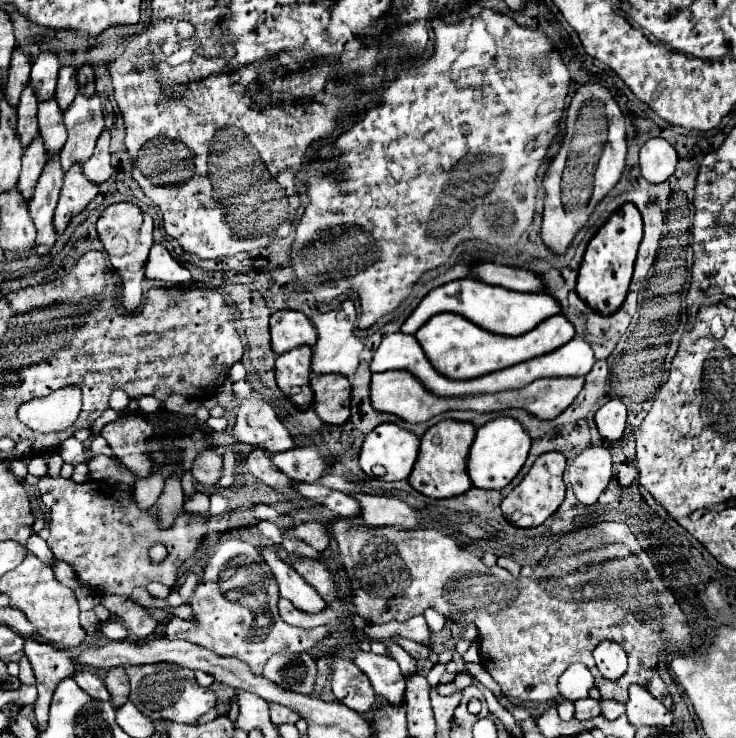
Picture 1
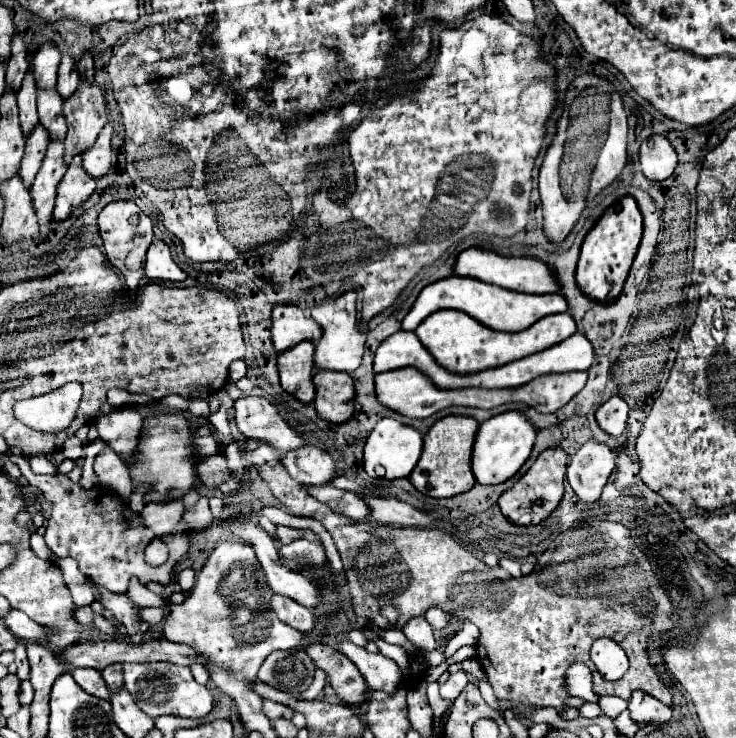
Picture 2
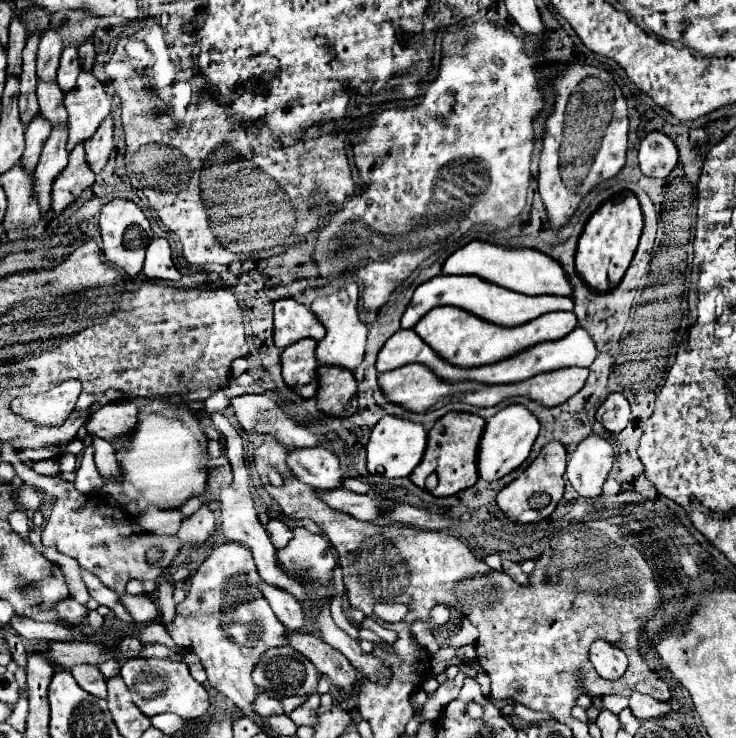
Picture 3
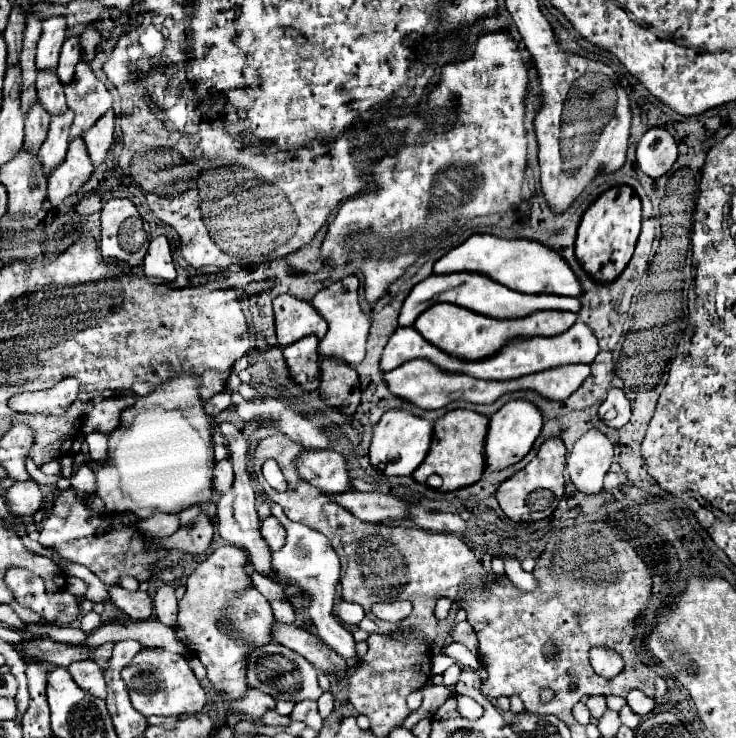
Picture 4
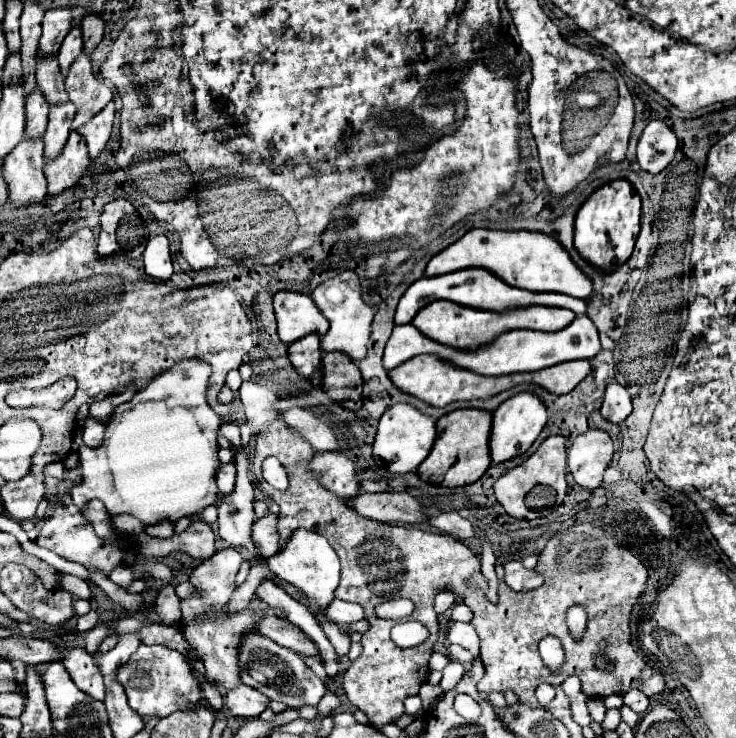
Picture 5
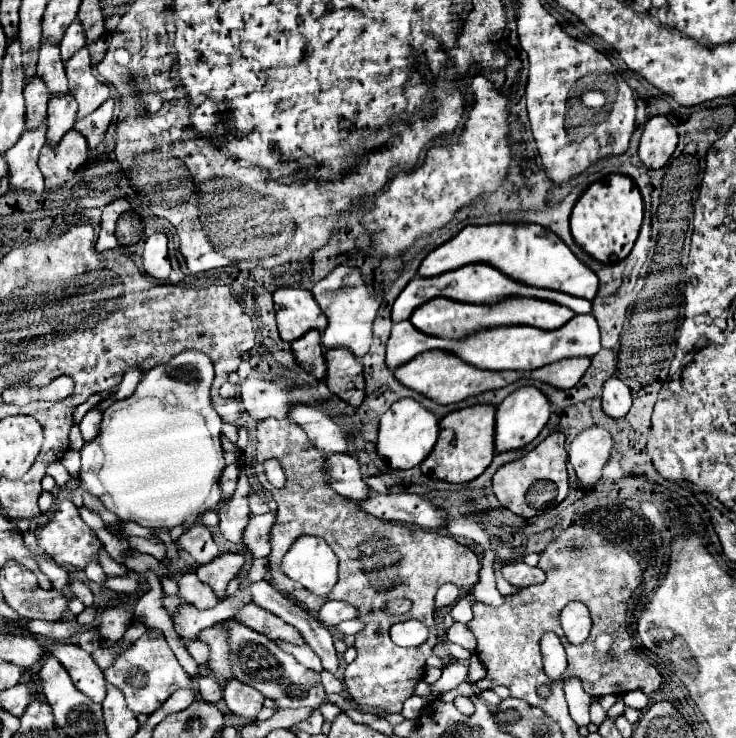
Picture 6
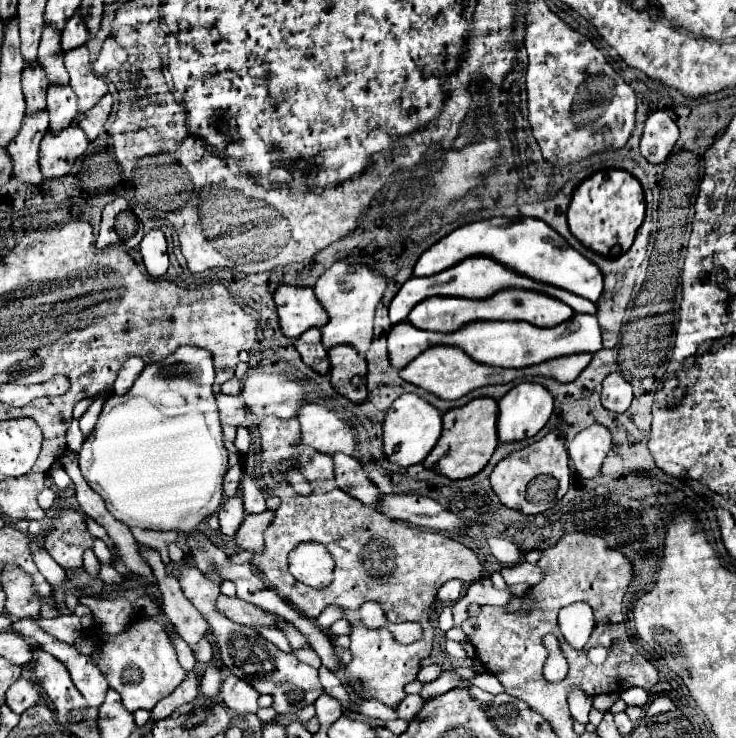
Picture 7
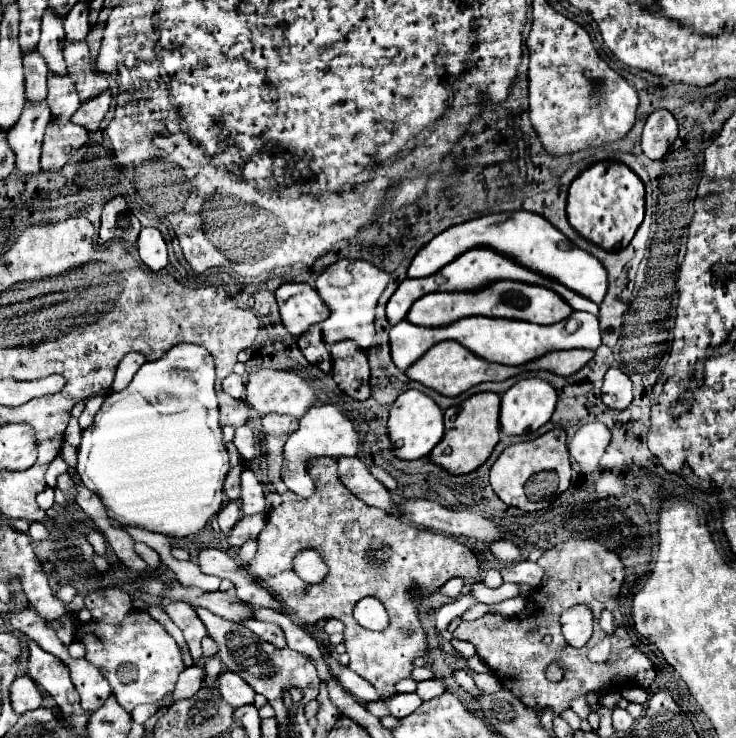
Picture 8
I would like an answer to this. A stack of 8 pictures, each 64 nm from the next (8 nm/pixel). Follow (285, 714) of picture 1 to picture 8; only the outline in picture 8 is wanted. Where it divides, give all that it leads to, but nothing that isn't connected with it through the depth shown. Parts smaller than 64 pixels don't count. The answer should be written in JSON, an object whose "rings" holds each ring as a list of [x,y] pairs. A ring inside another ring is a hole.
{"rings":[[[230,670],[220,672],[216,684],[218,684],[218,690],[220,690],[220,694],[224,696],[224,700],[226,700],[230,706],[234,706],[234,708],[254,702],[254,694],[256,694],[256,692],[254,692],[238,674],[234,674],[234,672],[230,672]]]}

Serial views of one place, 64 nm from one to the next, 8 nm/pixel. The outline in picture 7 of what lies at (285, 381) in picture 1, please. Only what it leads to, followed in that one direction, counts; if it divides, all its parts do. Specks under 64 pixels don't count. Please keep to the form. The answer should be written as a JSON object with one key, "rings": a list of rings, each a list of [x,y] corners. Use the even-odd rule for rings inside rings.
{"rings":[[[310,328],[306,334],[302,334],[300,338],[296,338],[294,346],[300,352],[302,360],[312,370],[316,370],[318,374],[328,374],[330,360],[328,360],[328,352],[324,350],[324,346],[320,342],[320,330],[318,328]]]}

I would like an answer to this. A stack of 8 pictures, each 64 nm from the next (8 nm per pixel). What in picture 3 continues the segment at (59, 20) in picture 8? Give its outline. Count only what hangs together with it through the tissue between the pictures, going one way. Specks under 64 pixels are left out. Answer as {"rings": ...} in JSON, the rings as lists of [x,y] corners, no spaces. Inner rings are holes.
{"rings":[[[38,80],[38,104],[42,110],[42,116],[46,116],[46,120],[50,120],[52,124],[64,124],[66,122],[66,106],[62,104],[62,96],[64,92],[58,88],[56,80]]]}

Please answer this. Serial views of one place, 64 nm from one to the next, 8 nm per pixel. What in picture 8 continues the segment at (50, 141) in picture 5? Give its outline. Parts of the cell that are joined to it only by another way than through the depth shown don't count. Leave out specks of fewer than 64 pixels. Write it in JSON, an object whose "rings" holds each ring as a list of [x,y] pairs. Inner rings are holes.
{"rings":[[[50,72],[48,74],[48,98],[46,100],[48,100],[48,106],[52,110],[52,116],[60,124],[70,122],[72,114],[80,108],[78,92],[76,92],[70,76],[54,76]]]}

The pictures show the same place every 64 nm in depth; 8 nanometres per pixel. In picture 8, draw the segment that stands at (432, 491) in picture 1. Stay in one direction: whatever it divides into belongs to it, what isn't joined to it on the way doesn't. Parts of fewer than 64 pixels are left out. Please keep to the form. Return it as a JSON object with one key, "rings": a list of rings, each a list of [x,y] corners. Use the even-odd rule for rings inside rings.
{"rings":[[[480,392],[466,398],[460,406],[452,406],[444,412],[446,432],[438,442],[438,448],[430,452],[432,462],[448,470],[450,474],[468,474],[482,466],[492,454],[500,438],[500,394]]]}

